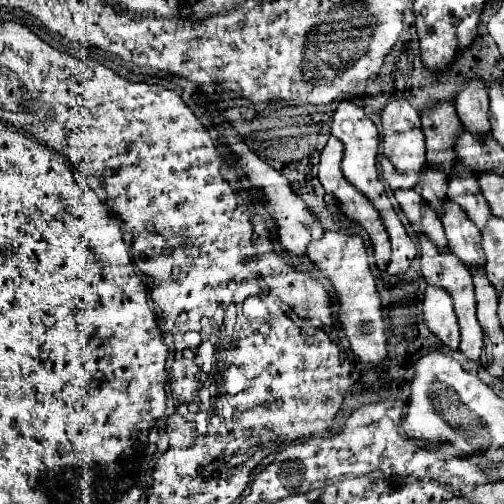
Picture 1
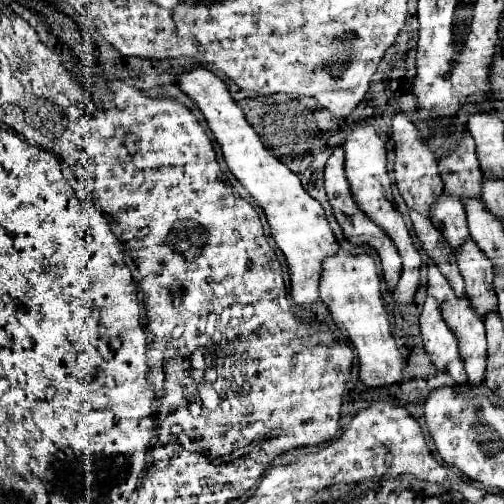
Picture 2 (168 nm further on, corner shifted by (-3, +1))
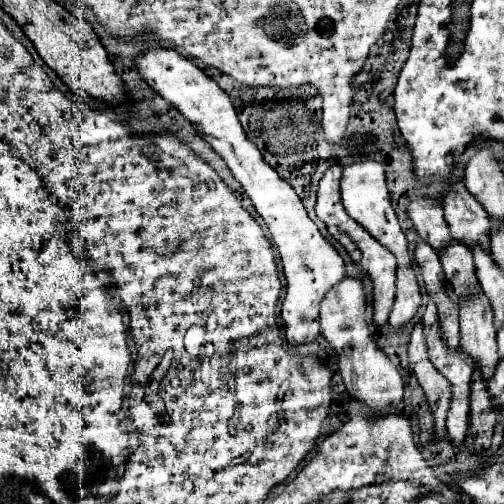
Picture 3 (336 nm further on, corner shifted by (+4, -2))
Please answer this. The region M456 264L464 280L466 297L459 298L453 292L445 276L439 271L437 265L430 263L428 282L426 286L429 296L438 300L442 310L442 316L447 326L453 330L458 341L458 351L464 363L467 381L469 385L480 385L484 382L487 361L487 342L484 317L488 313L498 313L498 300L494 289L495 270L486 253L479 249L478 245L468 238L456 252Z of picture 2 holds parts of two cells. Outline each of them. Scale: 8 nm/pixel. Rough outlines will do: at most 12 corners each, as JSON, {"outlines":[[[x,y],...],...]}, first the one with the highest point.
{"outlines":[[[468,238],[456,252],[466,297],[479,317],[498,313],[495,270]],[[430,263],[426,286],[458,341],[469,385],[484,382],[484,318]]]}

